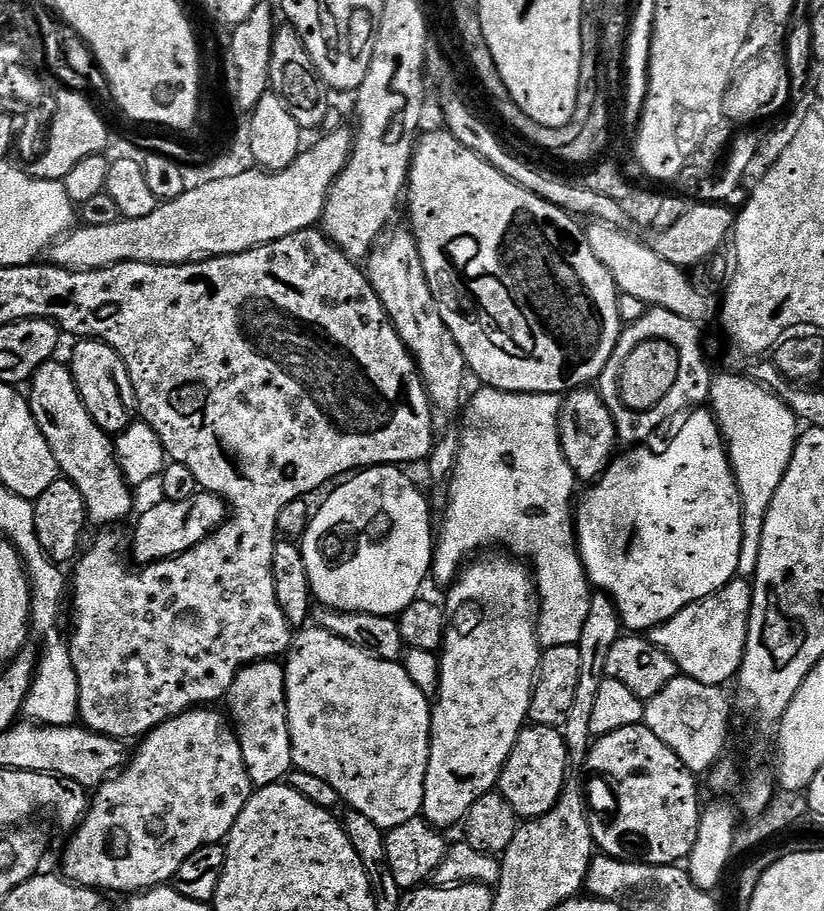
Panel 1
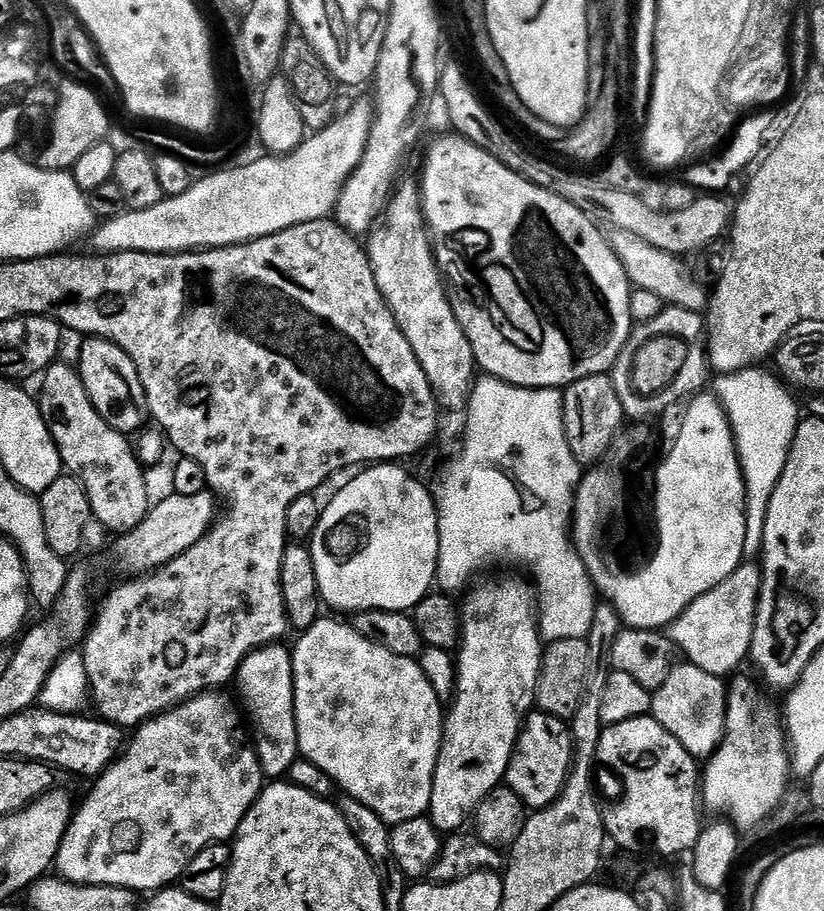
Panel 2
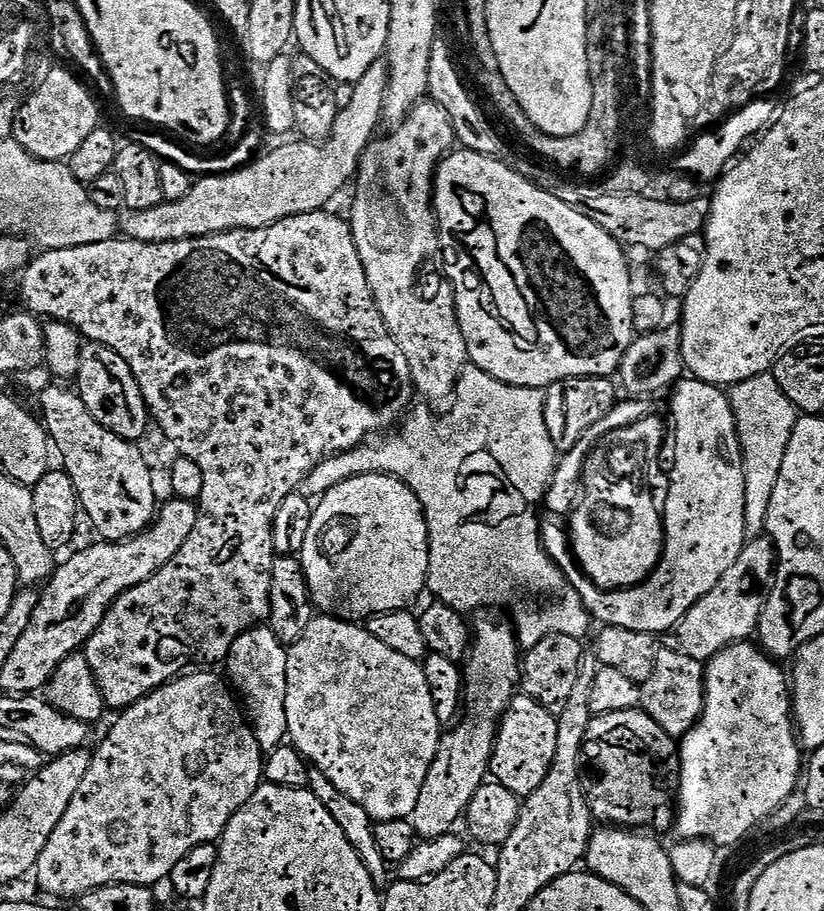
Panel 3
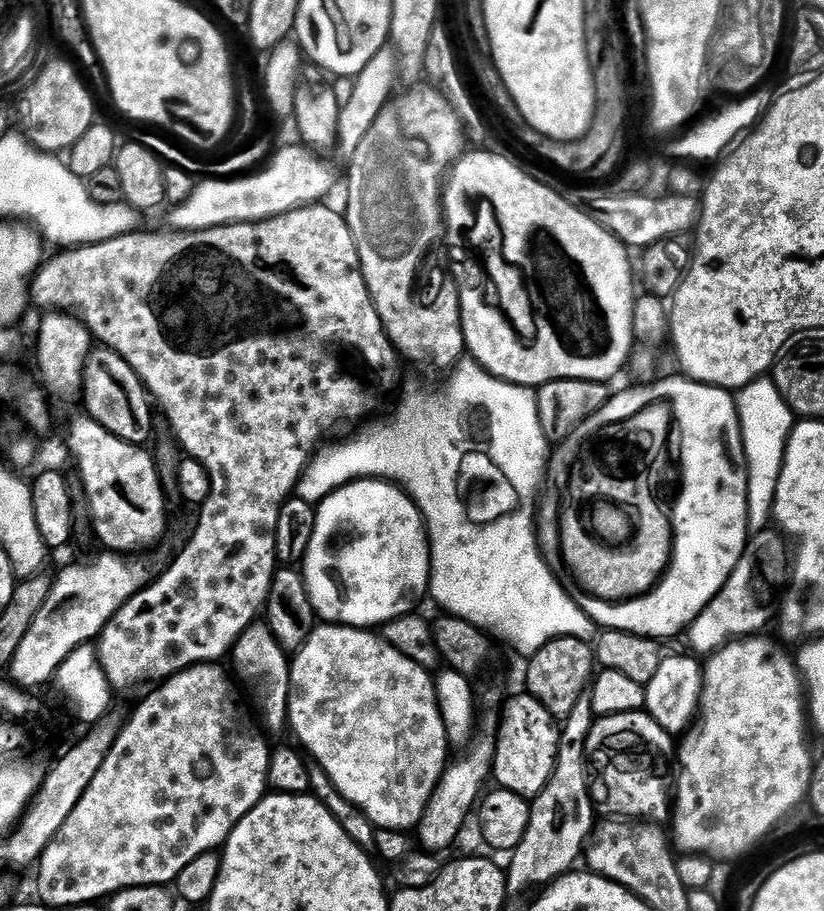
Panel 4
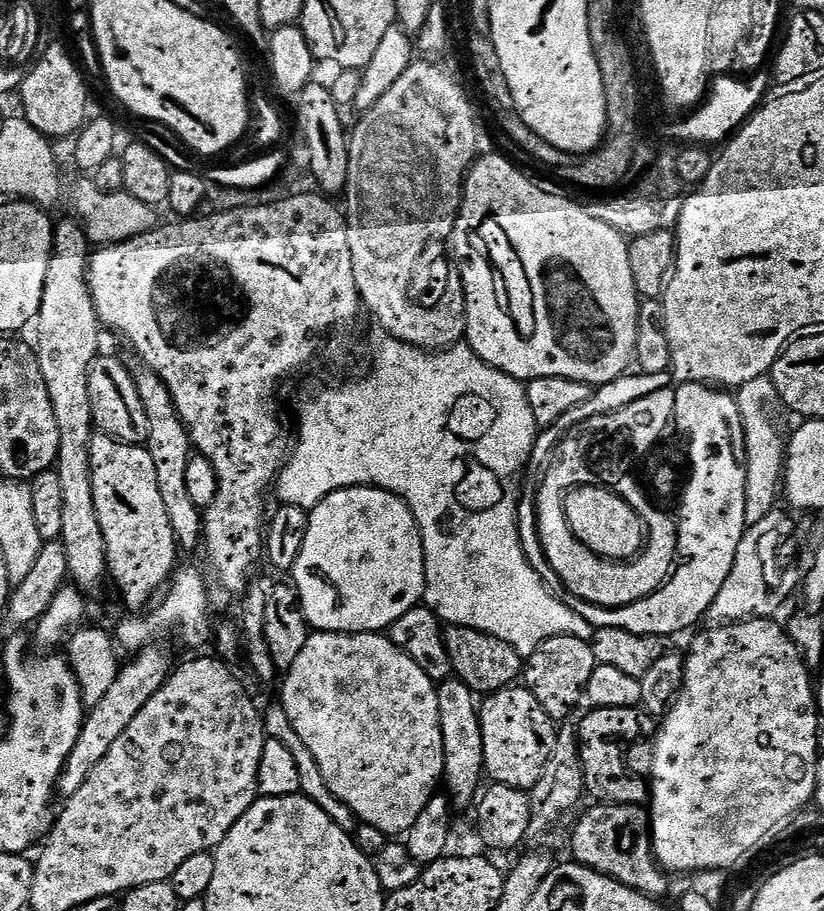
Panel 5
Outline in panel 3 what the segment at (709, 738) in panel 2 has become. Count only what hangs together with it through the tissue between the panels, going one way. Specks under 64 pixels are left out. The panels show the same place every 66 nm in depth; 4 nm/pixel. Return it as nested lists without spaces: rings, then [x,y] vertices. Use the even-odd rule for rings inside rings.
[[[657,651],[654,674],[642,685],[642,708],[654,718],[656,728],[663,735],[683,738],[696,727],[704,714],[705,665],[695,656],[686,656],[683,651]]]

